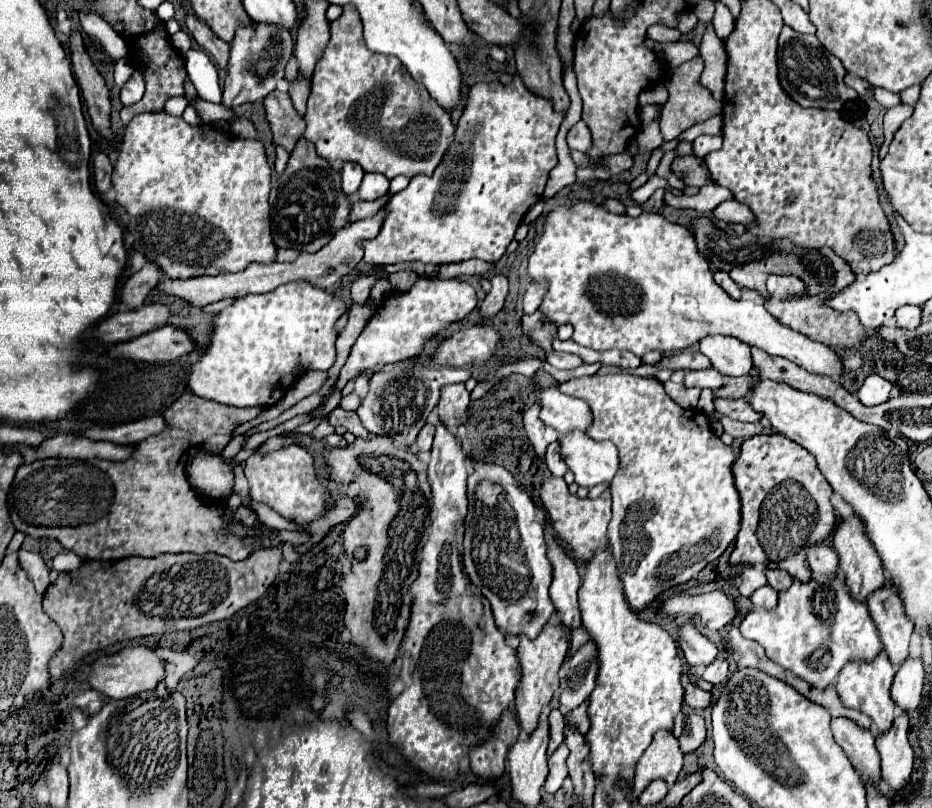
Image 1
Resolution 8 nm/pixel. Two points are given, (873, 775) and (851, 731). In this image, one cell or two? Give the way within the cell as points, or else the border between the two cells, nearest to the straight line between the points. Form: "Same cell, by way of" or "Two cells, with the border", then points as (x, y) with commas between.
Same cell, by way of (858, 755)

